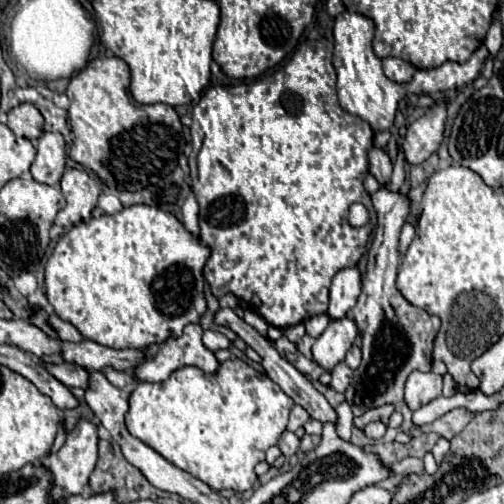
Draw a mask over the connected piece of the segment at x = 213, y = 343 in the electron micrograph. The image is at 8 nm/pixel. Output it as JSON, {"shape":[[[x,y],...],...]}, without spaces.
{"shape":[[[203,331],[203,345],[209,351],[217,351],[217,349],[227,349],[231,345],[231,341],[219,331]]]}

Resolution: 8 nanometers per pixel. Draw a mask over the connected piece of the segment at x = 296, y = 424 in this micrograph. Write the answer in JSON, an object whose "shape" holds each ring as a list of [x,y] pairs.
{"shape":[[[293,407],[293,409],[291,409],[291,415],[289,415],[289,425],[287,425],[287,429],[289,429],[289,431],[297,431],[301,425],[305,425],[307,419],[309,419],[309,413],[307,413],[303,407]]]}

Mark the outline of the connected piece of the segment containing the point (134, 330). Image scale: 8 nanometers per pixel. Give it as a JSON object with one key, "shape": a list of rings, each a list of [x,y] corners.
{"shape":[[[131,205],[131,207],[121,209],[115,215],[101,215],[99,219],[91,219],[91,221],[83,221],[83,217],[81,217],[81,221],[77,225],[65,230],[65,235],[57,240],[53,255],[49,257],[47,265],[45,265],[45,295],[47,295],[49,303],[53,305],[55,313],[63,321],[73,323],[85,339],[93,339],[95,343],[101,343],[107,347],[143,351],[145,347],[161,343],[161,339],[165,339],[165,335],[181,335],[185,325],[199,323],[199,317],[207,309],[205,295],[203,295],[203,265],[209,259],[209,247],[205,247],[201,241],[193,239],[193,235],[181,225],[181,221],[175,215],[169,215],[169,213],[165,213],[157,207],[149,207],[149,205]]]}

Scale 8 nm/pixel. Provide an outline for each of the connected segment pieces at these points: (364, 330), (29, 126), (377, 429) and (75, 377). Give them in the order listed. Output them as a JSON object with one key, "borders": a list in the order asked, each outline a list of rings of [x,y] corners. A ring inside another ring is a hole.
{"borders":[[[[371,149],[369,151],[369,173],[379,181],[379,189],[371,195],[373,207],[377,209],[379,223],[377,231],[369,249],[367,259],[367,271],[363,275],[363,289],[355,303],[355,307],[349,311],[349,315],[355,317],[359,335],[363,339],[363,361],[353,371],[351,383],[345,391],[347,403],[351,405],[355,415],[361,415],[361,411],[369,411],[373,407],[385,405],[385,403],[401,403],[403,401],[403,387],[405,379],[411,371],[429,371],[431,369],[431,353],[433,353],[433,341],[441,327],[441,321],[435,315],[429,315],[425,309],[419,309],[411,305],[395,287],[397,267],[401,263],[399,255],[399,231],[409,215],[409,197],[403,193],[395,193],[387,189],[387,183],[391,179],[391,159],[383,149]]],[[[21,103],[19,107],[9,111],[9,129],[17,137],[25,137],[35,141],[43,133],[43,115],[31,103]]],[[[369,423],[363,427],[363,433],[369,437],[369,439],[381,439],[385,435],[385,425],[383,423]]],[[[61,363],[61,365],[45,365],[45,369],[59,379],[67,387],[81,387],[87,389],[89,385],[89,371],[83,367],[73,367],[73,363]]]]}

